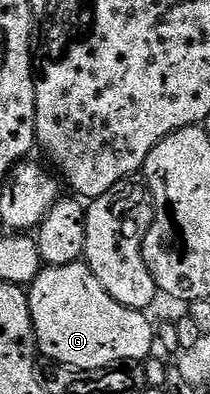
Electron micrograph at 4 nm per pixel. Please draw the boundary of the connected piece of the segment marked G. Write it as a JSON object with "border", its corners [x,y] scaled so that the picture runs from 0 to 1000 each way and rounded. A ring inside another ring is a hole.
{"border":[[[410,662],[286,675],[210,673],[186,698],[138,718],[129,736],[148,820],[167,835],[167,865],[190,901],[248,909],[248,921],[329,929],[348,939],[495,939],[510,929],[562,929],[595,919],[676,921],[738,878],[738,838],[676,787],[581,777],[443,701]]]}

